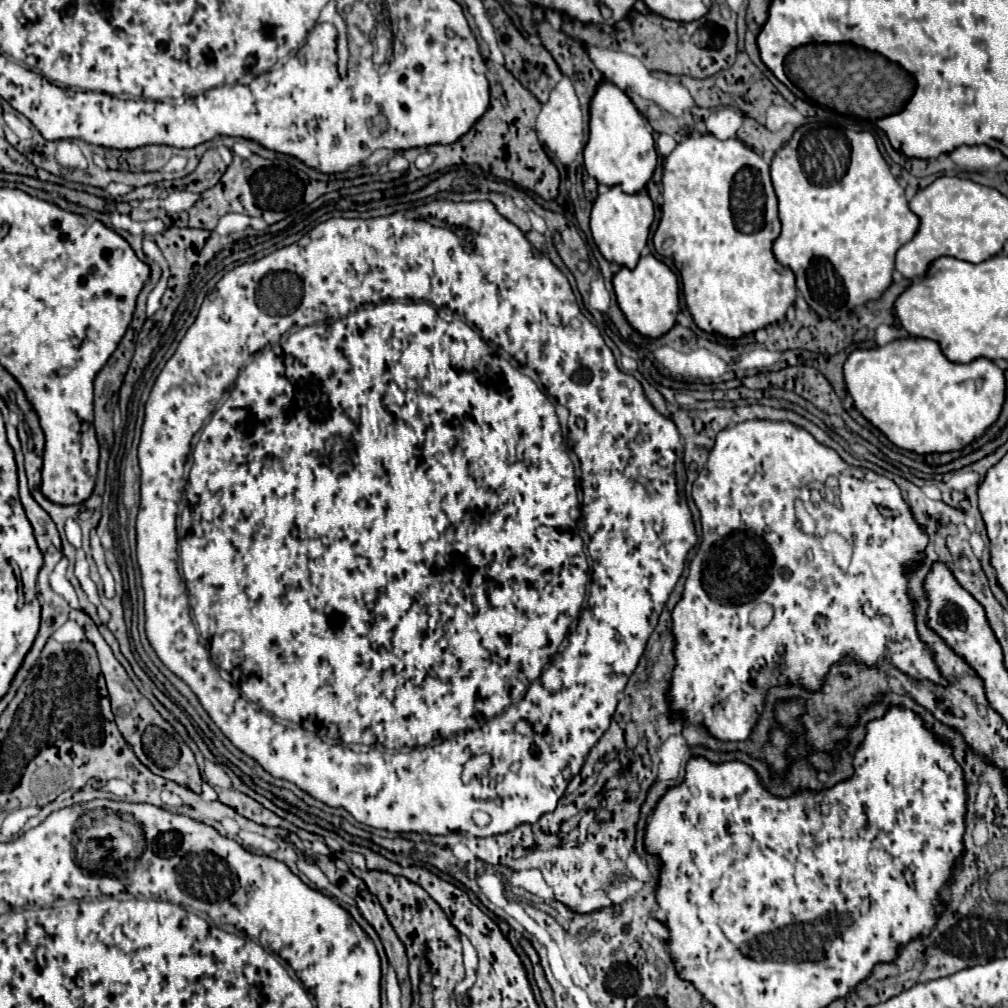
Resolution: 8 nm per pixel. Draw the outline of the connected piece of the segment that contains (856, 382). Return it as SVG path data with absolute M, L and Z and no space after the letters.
M928 338L894 340L882 348L854 350L844 364L844 378L848 394L854 398L856 410L872 422L892 444L916 454L944 454L962 450L998 420L1006 398L1006 376L988 358L978 358L970 364L950 362L938 342Z

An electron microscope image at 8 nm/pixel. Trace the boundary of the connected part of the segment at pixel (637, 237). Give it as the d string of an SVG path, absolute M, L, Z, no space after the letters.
M620 186L608 188L604 194L600 194L592 206L592 236L596 246L600 248L602 256L608 262L614 262L624 268L636 268L640 254L648 242L648 232L654 222L654 204L648 196L648 192L638 194L626 194L620 190Z

